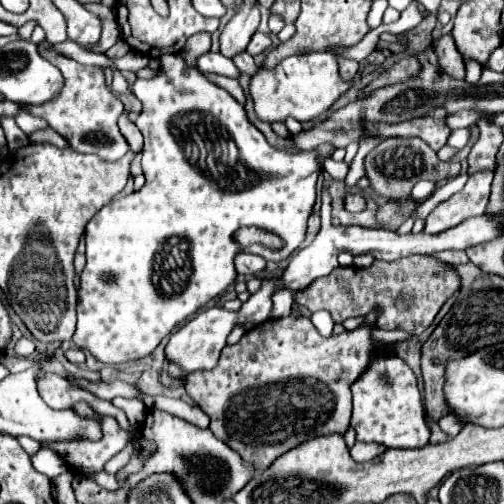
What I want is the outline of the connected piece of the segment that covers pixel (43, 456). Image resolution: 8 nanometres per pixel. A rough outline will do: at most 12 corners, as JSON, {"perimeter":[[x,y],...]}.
{"perimeter":[[41,448],[31,462],[37,472],[55,478],[67,464],[51,448]]}

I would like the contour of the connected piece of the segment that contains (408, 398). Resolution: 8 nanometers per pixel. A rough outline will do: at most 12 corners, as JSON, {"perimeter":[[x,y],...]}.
{"perimeter":[[399,358],[353,386],[359,442],[429,442],[421,394]]}

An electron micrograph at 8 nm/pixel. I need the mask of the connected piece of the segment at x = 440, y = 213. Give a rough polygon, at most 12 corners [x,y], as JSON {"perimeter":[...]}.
{"perimeter":[[491,170],[471,174],[459,194],[427,216],[423,231],[439,234],[471,216],[489,200]]}

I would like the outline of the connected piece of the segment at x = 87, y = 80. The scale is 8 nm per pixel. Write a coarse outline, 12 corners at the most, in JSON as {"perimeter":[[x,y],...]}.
{"perimeter":[[51,48],[39,54],[63,72],[36,117],[73,150],[119,160],[121,100],[99,66]]}

